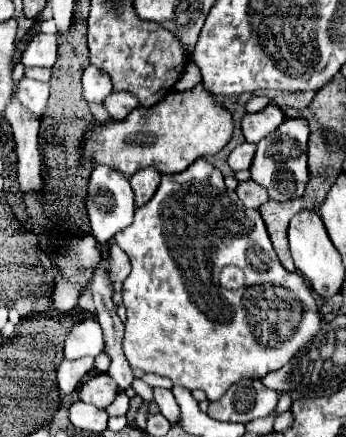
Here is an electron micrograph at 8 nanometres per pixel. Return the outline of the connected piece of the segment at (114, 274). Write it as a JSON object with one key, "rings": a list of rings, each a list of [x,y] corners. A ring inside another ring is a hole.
{"rings":[[[110,243],[108,245],[108,261],[106,261],[106,271],[110,275],[110,281],[124,281],[130,273],[130,261],[126,259],[126,253],[116,245]]]}

